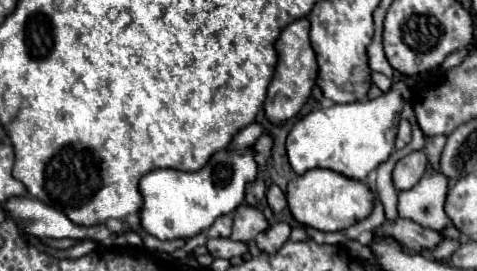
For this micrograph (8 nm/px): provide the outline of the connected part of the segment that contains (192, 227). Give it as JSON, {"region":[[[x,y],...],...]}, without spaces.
{"region":[[[222,149],[210,161],[192,173],[178,169],[154,169],[146,173],[138,191],[142,195],[140,223],[144,231],[156,239],[188,239],[206,231],[216,217],[232,213],[246,197],[246,183],[256,179],[258,165],[252,151]]]}

